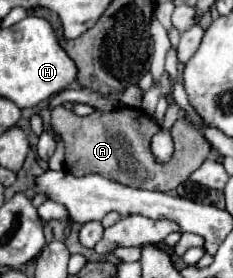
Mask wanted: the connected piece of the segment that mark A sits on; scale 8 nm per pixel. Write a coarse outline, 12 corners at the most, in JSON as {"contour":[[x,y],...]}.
{"contour":[[53,107],[65,169],[173,191],[211,147],[185,119],[157,163],[141,109],[77,117]]}

